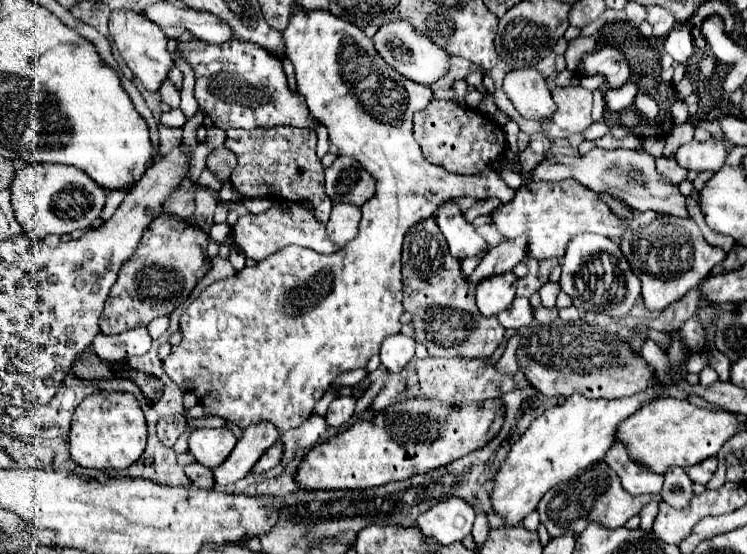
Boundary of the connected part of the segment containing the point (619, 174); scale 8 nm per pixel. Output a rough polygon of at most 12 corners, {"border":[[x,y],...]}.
{"border":[[592,148],[552,156],[530,180],[574,178],[636,210],[688,216],[654,156]]}

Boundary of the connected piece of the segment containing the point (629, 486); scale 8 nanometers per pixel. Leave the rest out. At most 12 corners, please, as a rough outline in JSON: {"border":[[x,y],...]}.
{"border":[[614,444],[604,462],[634,496],[658,494],[664,476],[642,468]]}

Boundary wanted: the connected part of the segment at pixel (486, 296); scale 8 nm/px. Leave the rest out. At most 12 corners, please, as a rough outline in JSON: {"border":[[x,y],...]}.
{"border":[[514,272],[486,278],[476,288],[484,316],[506,310],[516,294]]}

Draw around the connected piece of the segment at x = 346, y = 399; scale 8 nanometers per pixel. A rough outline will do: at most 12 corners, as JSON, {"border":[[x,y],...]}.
{"border":[[338,396],[324,416],[328,426],[346,424],[354,414],[354,396]]}

